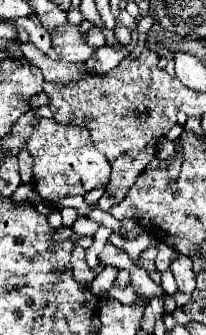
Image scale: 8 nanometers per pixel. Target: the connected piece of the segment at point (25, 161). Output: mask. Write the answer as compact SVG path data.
M23 144L20 153L18 155L19 173L21 177L21 182L24 184L30 183L32 181L32 163L33 159L29 150L27 149L27 144Z

